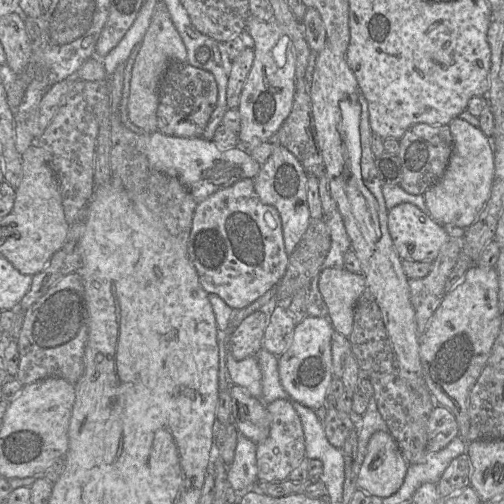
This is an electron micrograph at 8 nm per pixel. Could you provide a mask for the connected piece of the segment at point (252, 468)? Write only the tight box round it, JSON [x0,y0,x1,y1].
[227,433,258,492]

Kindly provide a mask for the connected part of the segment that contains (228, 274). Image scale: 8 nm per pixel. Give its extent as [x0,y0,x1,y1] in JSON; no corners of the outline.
[187,178,289,310]

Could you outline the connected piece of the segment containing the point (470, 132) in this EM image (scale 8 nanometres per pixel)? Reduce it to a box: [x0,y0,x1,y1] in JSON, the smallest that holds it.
[423,118,494,228]

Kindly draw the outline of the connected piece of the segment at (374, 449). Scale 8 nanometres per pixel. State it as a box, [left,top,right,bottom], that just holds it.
[357,431,408,497]

